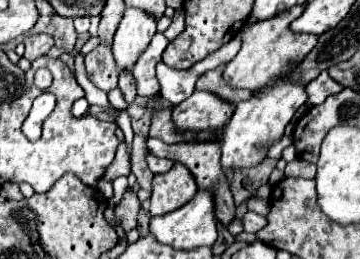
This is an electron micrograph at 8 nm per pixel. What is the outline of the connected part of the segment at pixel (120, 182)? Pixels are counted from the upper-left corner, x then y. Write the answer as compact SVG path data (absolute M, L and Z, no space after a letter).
M117 177L113 181L113 197L107 201L109 207L115 207L115 203L121 199L121 195L127 191L127 177Z

